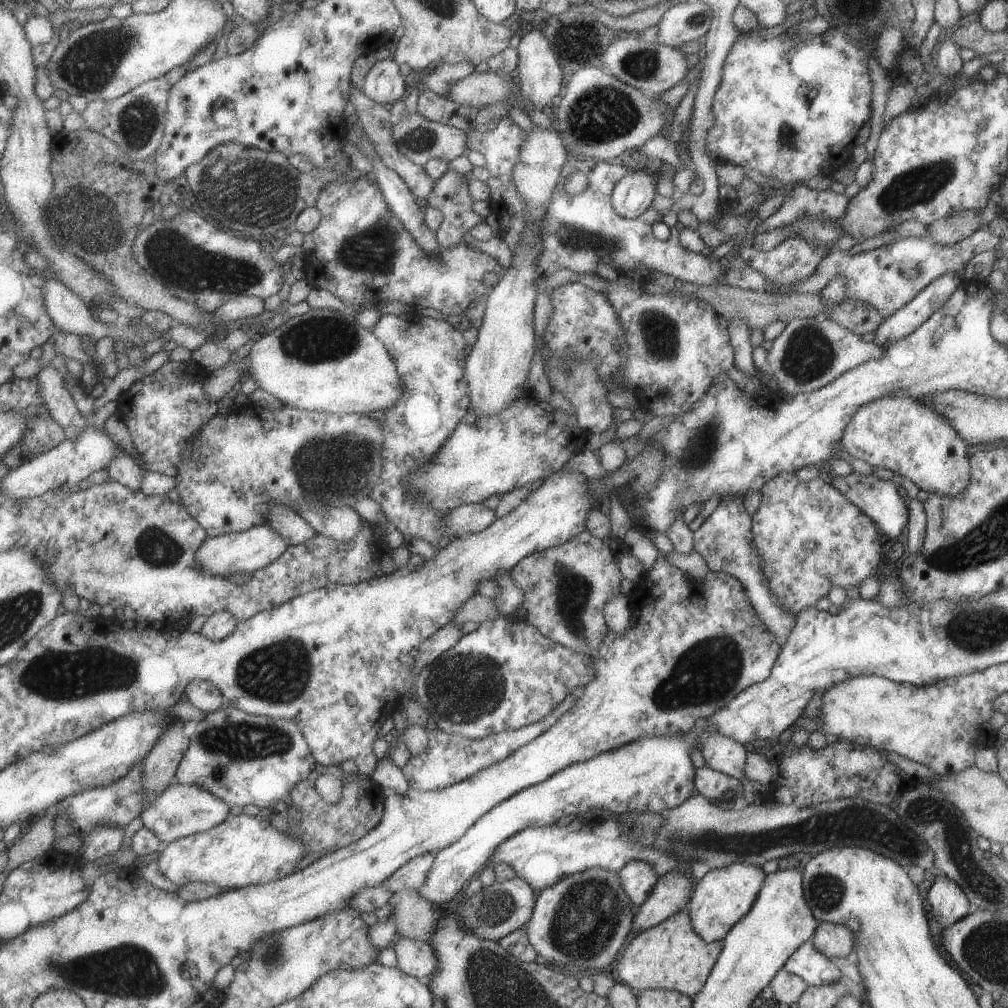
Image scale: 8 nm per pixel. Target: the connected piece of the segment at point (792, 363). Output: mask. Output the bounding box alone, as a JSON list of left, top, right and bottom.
[767,317,883,395]

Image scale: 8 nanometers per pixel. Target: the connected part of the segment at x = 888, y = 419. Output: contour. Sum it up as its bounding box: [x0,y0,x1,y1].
[841,396,969,497]

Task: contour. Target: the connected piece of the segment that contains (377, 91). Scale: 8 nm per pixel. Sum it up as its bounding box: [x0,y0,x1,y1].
[364,57,409,107]

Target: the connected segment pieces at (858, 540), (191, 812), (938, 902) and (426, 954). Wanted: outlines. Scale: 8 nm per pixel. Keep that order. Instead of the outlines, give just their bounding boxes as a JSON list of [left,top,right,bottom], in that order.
[[752,472,889,620],[141,781,232,845],[927,873,972,928],[395,936,440,985]]

